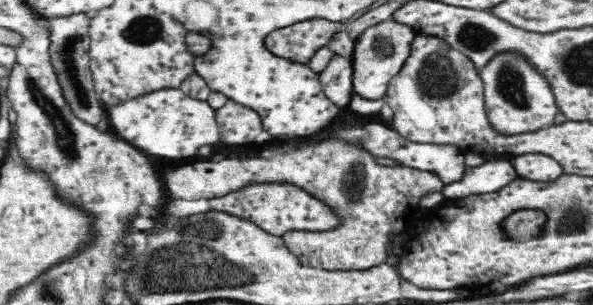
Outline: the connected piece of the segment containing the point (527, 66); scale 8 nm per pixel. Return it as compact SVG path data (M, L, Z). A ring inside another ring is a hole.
M520 52L495 53L482 67L479 76L484 82L485 108L491 125L503 134L533 132L554 125L560 111L550 80Z

